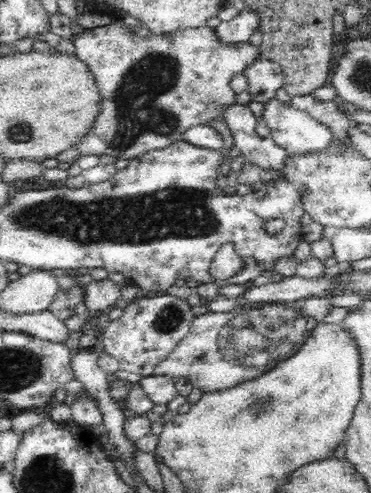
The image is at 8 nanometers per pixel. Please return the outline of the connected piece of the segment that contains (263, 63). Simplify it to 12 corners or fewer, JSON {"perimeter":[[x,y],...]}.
{"perimeter":[[264,56],[244,74],[252,100],[267,103],[283,87],[282,67]]}

